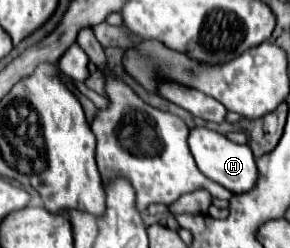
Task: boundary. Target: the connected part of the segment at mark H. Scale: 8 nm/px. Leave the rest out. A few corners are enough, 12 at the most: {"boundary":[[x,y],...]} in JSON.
{"boundary":[[196,127],[188,145],[198,169],[232,193],[256,185],[248,145]]}

